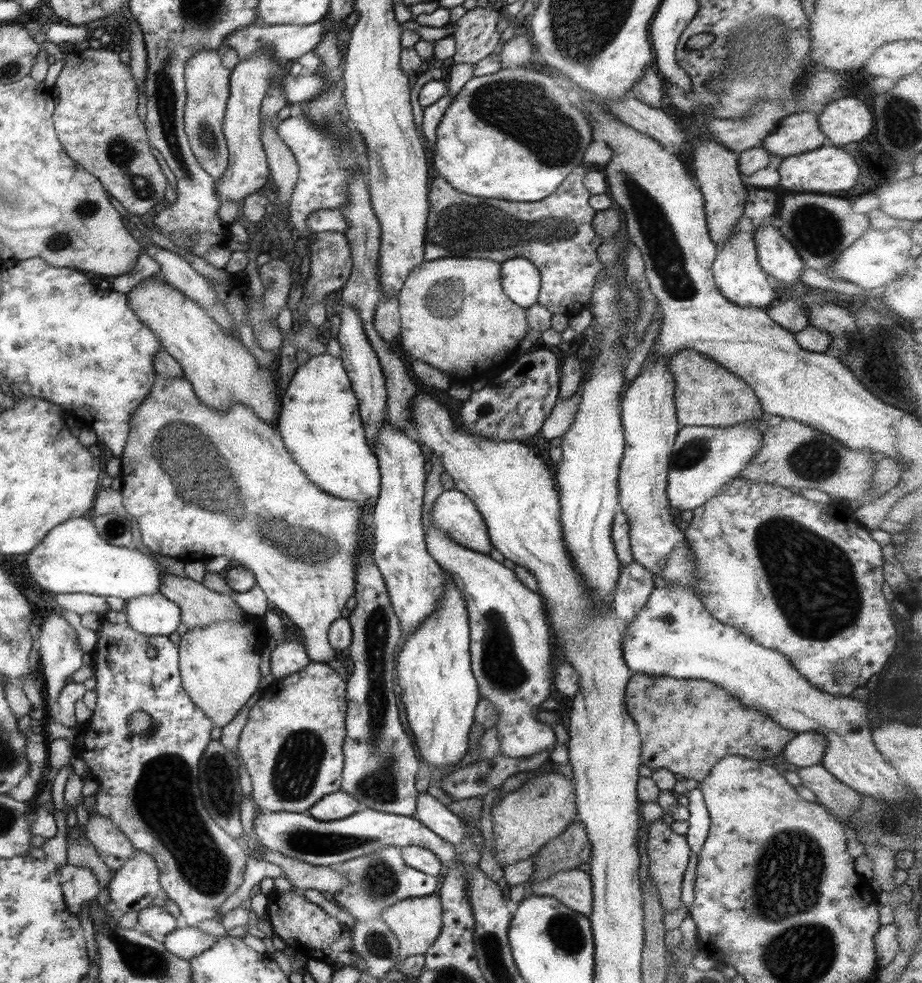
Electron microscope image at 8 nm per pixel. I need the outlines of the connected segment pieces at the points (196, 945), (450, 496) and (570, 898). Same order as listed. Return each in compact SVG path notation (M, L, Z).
M187 926L174 929L169 935L165 935L164 948L172 954L190 960L202 954L203 950L210 948L216 942L217 936L206 934L197 927Z
M449 489L438 496L431 510L431 524L468 550L484 555L492 551L482 515L474 502L460 490Z
M586 868L561 870L540 882L531 881L528 892L552 897L578 914L589 917L593 911L592 879Z

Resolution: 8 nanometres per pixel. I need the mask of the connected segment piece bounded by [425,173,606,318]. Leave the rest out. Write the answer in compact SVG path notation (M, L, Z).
M570 173L550 196L538 202L474 198L456 192L446 180L438 177L432 182L429 192L430 209L425 236L425 260L456 257L486 259L501 263L507 258L527 258L534 263L541 274L537 302L552 314L565 314L568 318L576 316L588 308L596 277L604 266L598 259L596 250L606 240L595 233L593 221L597 211L590 207L591 195L585 185L585 176L574 173Z

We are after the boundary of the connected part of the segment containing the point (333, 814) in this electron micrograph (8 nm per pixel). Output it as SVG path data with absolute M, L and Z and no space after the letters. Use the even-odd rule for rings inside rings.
M340 790L323 796L314 806L309 808L307 813L320 822L332 822L354 814L358 804L359 802L356 802L353 796Z

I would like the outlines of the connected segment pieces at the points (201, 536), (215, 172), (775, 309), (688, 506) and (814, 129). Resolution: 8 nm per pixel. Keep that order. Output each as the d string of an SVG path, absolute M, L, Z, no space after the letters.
M156 373L156 378L151 384L150 392L138 408L131 414L130 430L122 454L120 478L123 482L121 495L122 504L138 521L142 546L147 546L150 552L162 556L179 559L185 564L190 562L207 562L217 556L226 556L230 561L236 560L239 567L254 574L255 582L265 593L267 602L272 602L286 614L305 636L305 644L311 661L324 663L336 659L335 647L329 643L329 630L336 620L341 618L346 601L355 596L356 590L356 555L358 547L366 543L374 546L372 529L361 526L362 507L356 501L334 498L327 492L320 490L306 473L294 462L292 455L286 450L281 434L272 425L258 418L258 415L245 404L232 403L225 411L217 411L200 402L196 396L191 382L180 374L178 378L166 378Z
M201 50L190 55L185 62L185 133L200 166L215 181L223 177L229 165L229 151L222 125L230 98L232 71L222 66L221 55L221 51Z
M798 298L777 302L767 309L767 313L774 322L794 334L804 330L809 325L807 305Z
M756 419L729 427L681 427L669 460L667 495L671 506L682 511L694 510L720 494L759 453L767 429L766 422L767 419Z
M801 110L780 118L774 130L762 140L761 148L770 156L784 158L816 150L826 140L818 126L818 116Z

